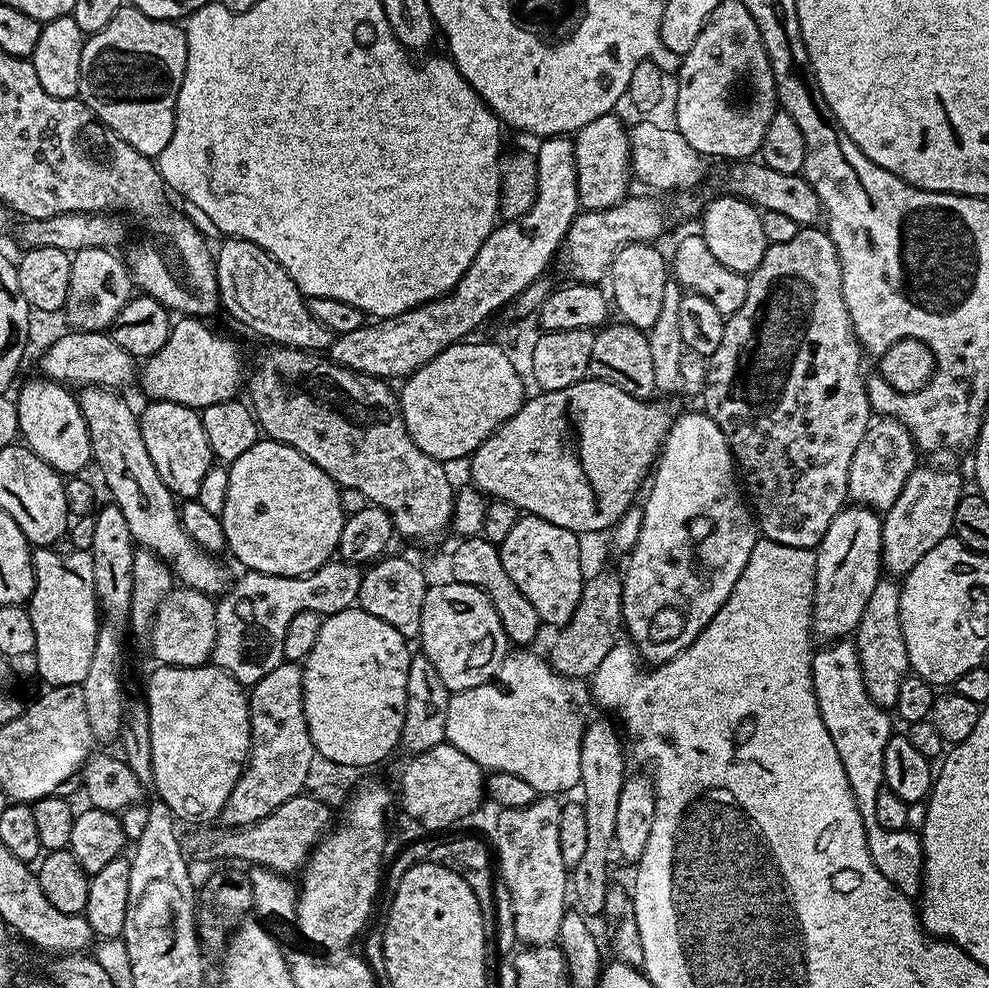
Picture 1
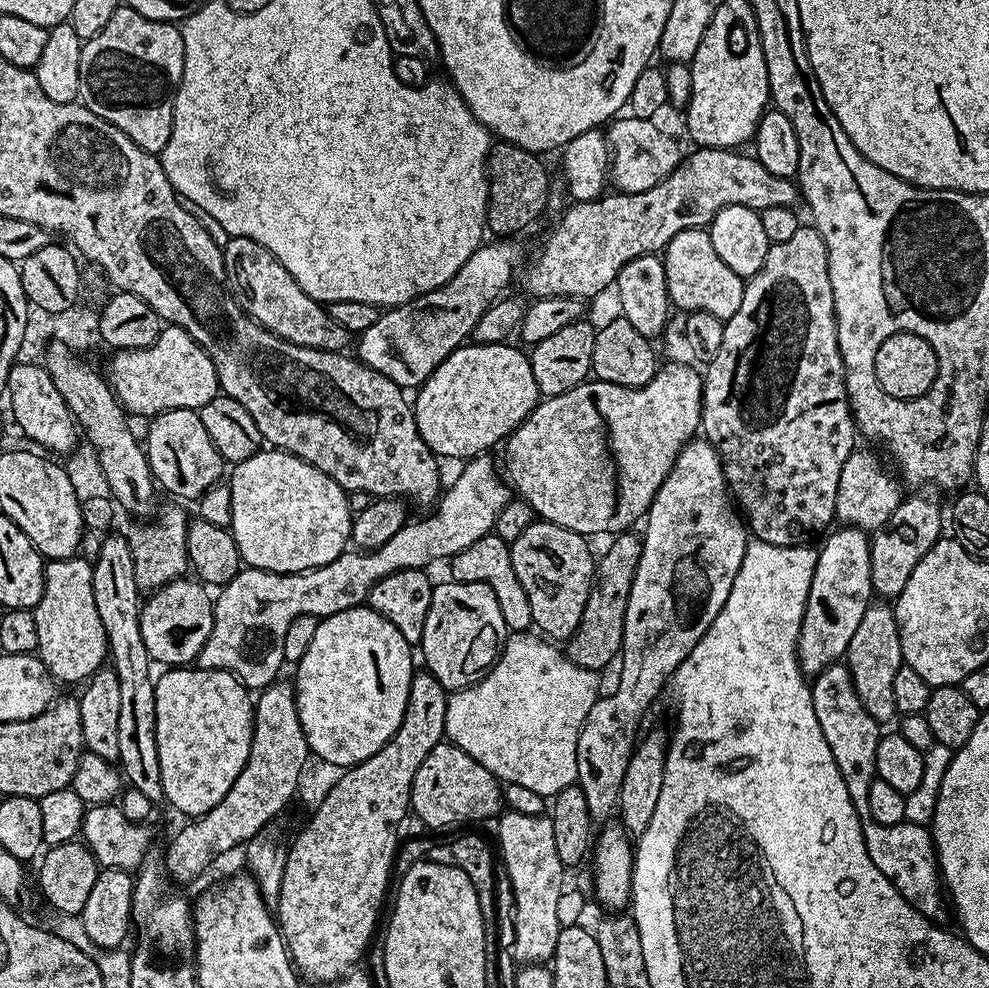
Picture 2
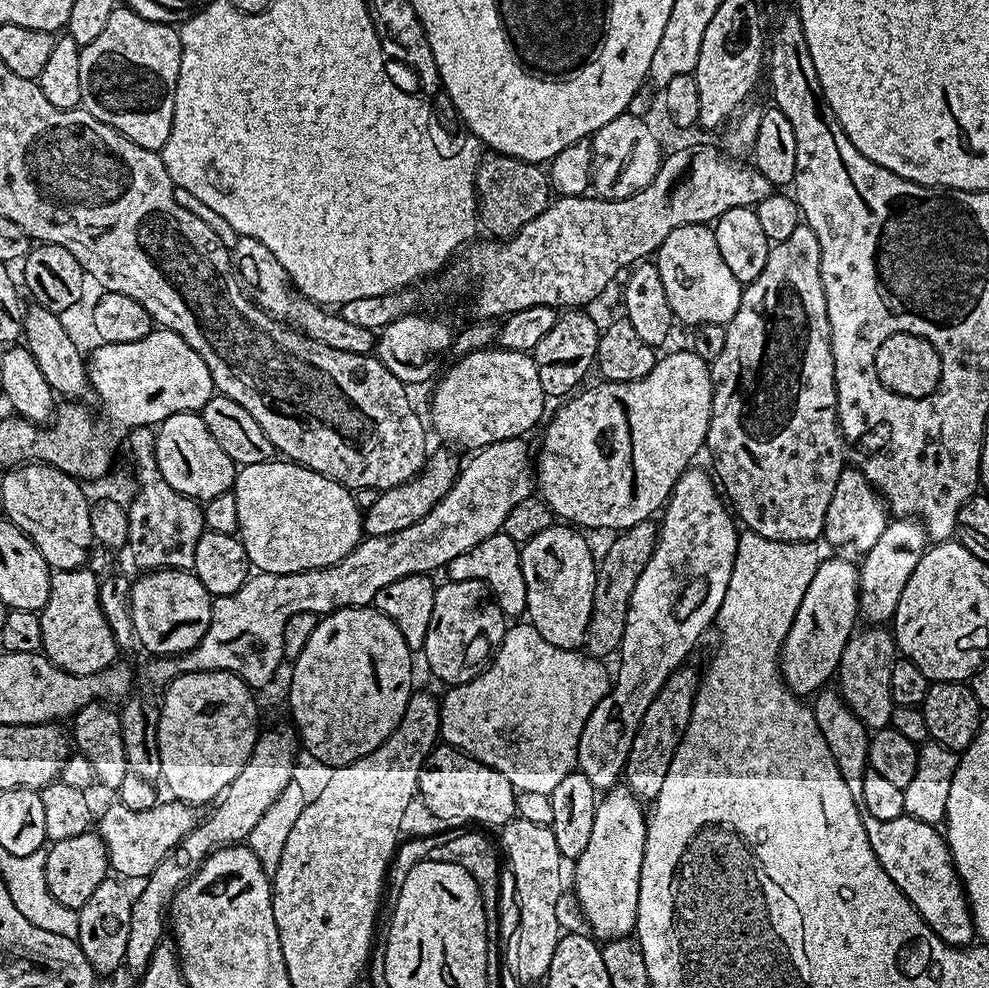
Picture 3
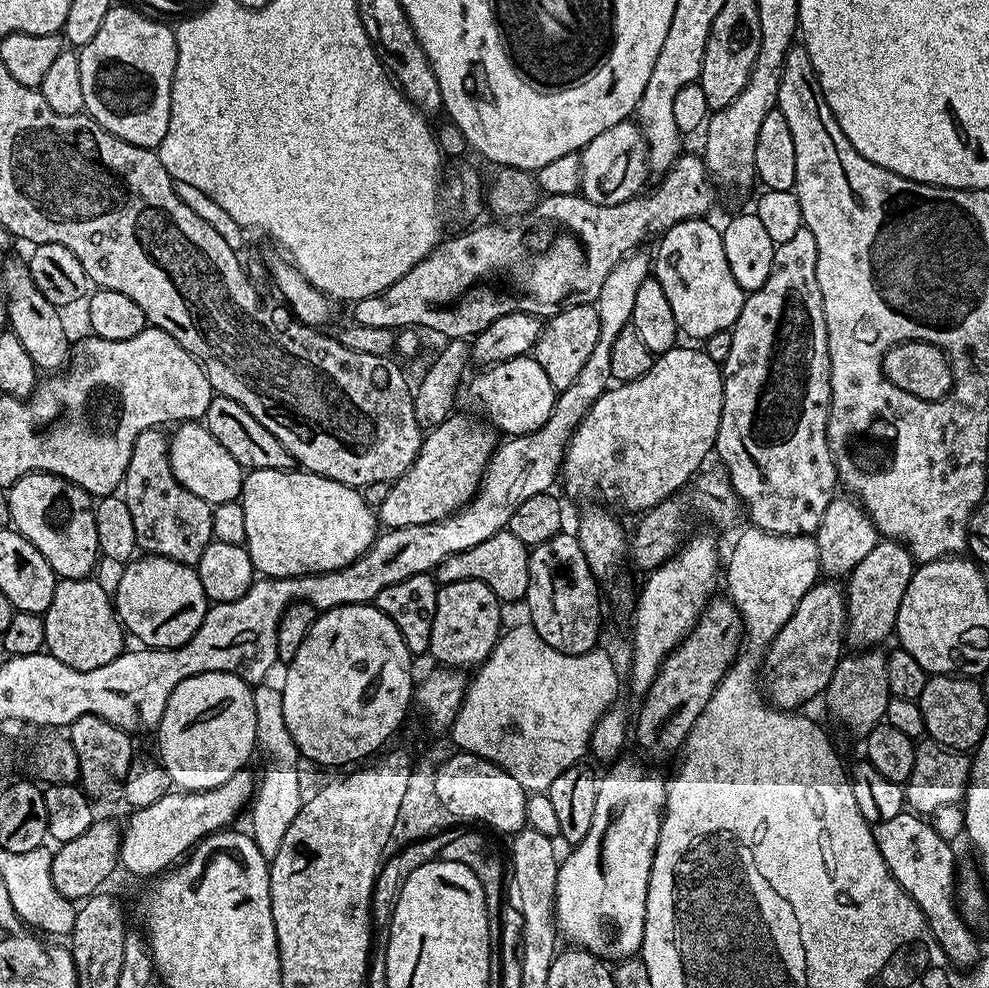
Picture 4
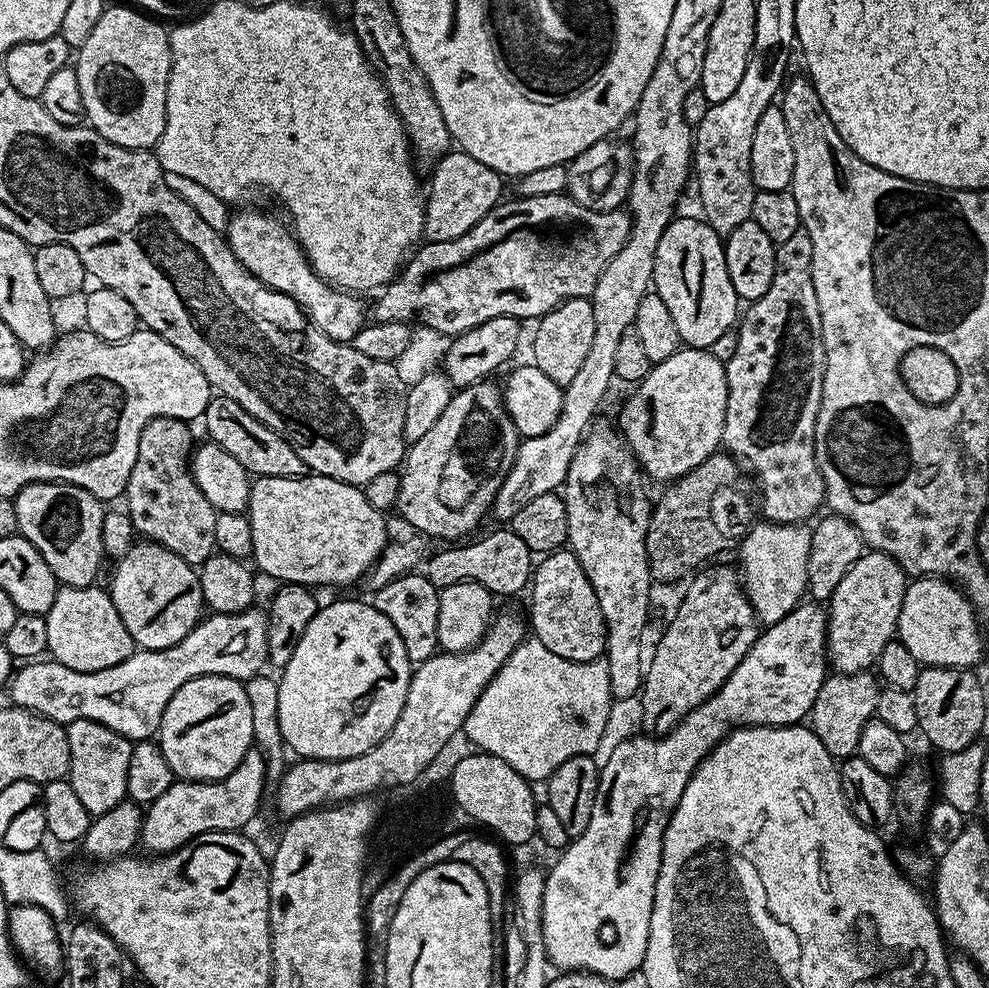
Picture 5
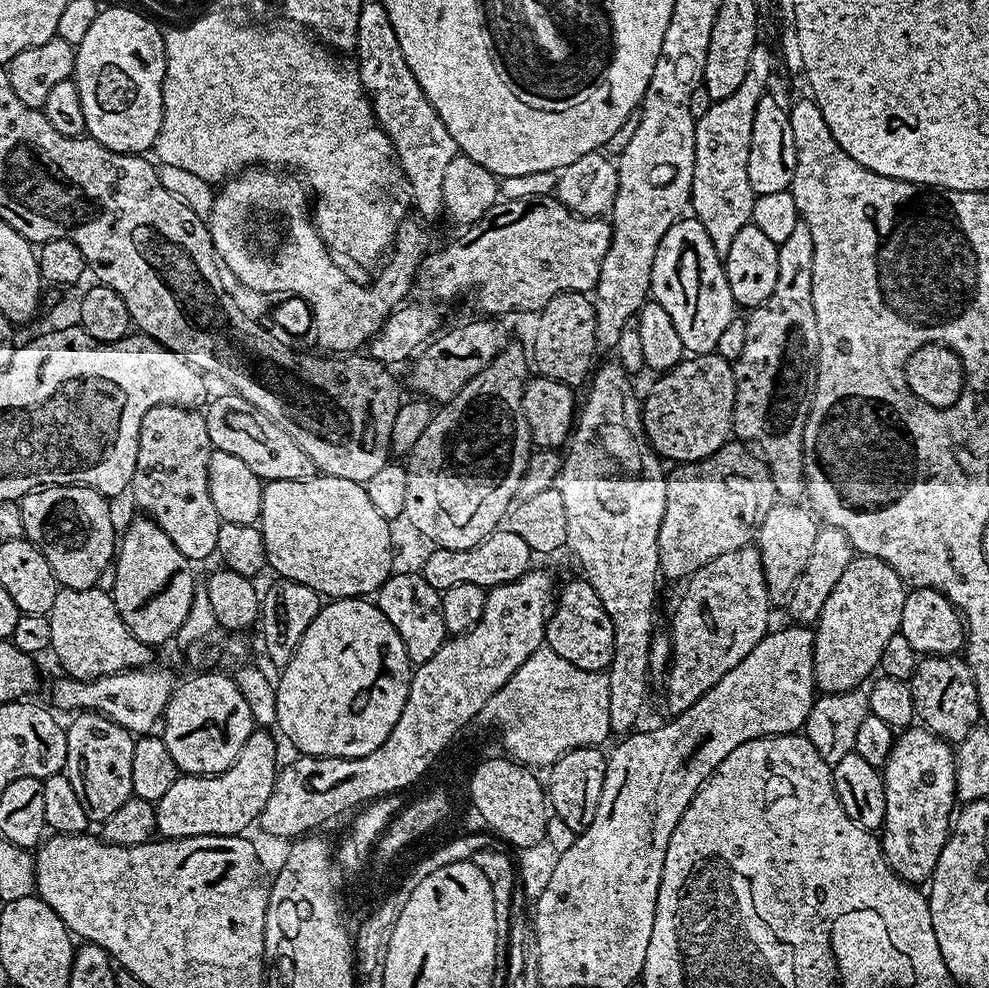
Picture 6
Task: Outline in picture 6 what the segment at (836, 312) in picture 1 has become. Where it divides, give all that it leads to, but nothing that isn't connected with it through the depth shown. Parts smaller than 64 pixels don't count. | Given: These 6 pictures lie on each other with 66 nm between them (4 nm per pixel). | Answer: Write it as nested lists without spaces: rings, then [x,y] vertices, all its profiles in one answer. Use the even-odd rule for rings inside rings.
[[[800,219],[790,238],[778,245],[778,282],[774,282],[774,294],[747,313],[746,346],[734,361],[736,398],[732,431],[735,439],[758,449],[772,471],[777,497],[788,502],[799,501],[806,492],[804,431],[816,393],[818,359],[813,282],[814,238],[810,226]]]

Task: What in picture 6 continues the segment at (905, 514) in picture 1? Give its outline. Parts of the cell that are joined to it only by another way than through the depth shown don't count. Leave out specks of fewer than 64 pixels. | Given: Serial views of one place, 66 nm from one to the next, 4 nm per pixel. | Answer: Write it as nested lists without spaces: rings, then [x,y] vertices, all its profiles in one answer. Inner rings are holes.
[[[853,555],[814,625],[814,678],[821,693],[859,689],[860,683],[879,669],[886,642],[900,630],[905,595],[906,585],[886,562],[873,556]]]

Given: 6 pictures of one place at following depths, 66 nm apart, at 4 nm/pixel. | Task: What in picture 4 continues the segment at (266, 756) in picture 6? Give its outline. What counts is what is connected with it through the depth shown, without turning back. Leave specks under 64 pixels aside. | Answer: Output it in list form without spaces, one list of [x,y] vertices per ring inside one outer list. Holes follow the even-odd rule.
[[[248,770],[232,775],[222,786],[205,792],[169,790],[158,802],[137,808],[128,821],[123,821],[120,833],[119,867],[132,876],[155,878],[171,869],[181,858],[206,836],[229,827],[228,824],[240,811],[249,807],[254,796],[254,782]]]

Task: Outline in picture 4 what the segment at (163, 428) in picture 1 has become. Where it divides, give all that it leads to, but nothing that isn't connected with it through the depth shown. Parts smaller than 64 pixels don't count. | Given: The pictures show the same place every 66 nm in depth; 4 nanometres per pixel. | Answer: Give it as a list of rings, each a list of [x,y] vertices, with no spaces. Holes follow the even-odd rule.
[[[184,422],[177,428],[180,429],[171,433],[168,441],[172,477],[186,486],[190,494],[198,494],[198,498],[202,498],[207,504],[215,506],[239,500],[246,472],[238,462],[234,462],[234,457],[222,447],[222,442],[218,442],[218,438],[214,438],[214,434],[210,434],[200,422]]]

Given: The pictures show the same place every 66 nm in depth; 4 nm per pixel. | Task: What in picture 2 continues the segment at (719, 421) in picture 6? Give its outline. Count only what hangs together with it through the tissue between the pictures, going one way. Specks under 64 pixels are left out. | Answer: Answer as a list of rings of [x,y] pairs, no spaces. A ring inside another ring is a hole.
[[[672,362],[659,367],[654,378],[644,387],[618,386],[617,383],[608,383],[605,380],[591,379],[584,381],[560,395],[541,399],[536,408],[526,419],[508,436],[504,443],[504,468],[502,470],[509,487],[531,506],[533,513],[543,521],[556,523],[568,530],[587,538],[594,538],[598,534],[616,536],[629,531],[634,522],[640,521],[647,515],[653,498],[657,496],[662,482],[669,476],[670,470],[677,461],[678,454],[684,449],[688,441],[693,439],[701,427],[701,410],[703,408],[703,375],[696,369],[678,362]]]

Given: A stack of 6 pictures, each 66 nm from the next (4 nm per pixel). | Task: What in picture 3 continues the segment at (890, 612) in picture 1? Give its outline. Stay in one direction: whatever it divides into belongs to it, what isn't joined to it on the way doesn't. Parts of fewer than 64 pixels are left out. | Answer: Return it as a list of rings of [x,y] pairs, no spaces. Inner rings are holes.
[[[884,626],[861,627],[844,643],[838,669],[838,691],[852,713],[869,730],[891,725],[894,705],[890,698],[890,670],[897,658],[898,649],[893,633]]]

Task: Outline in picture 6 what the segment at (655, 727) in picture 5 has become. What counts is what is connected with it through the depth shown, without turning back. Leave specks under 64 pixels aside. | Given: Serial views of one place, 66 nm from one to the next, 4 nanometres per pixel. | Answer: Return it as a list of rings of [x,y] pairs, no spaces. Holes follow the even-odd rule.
[[[749,546],[730,550],[730,554],[718,554],[706,566],[698,569],[693,576],[688,577],[683,585],[684,597],[680,600],[680,605],[676,608],[676,613],[672,616],[672,632],[670,639],[672,642],[672,659],[670,667],[666,673],[668,680],[668,708],[669,713],[679,714],[694,706],[716,685],[758,642],[763,636],[769,635],[768,628],[768,587],[766,586],[766,574],[762,566],[759,547]]]

